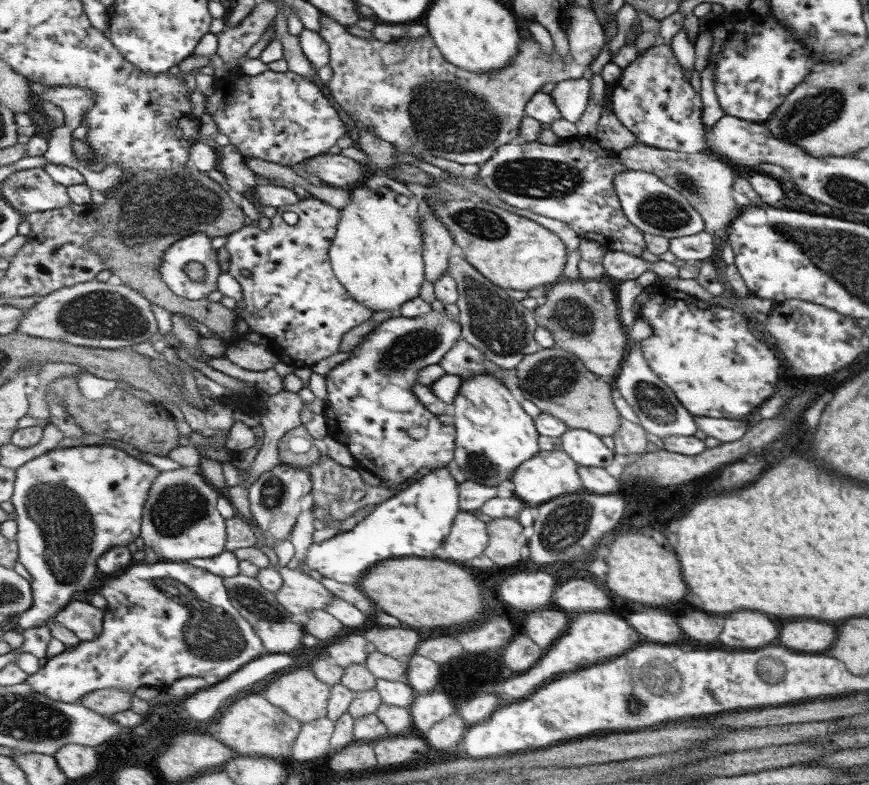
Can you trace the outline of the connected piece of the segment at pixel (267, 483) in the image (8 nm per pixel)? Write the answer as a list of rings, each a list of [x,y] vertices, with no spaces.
[[[279,463],[261,473],[261,478],[251,486],[251,510],[250,519],[253,523],[257,521],[257,528],[260,530],[260,536],[263,538],[261,544],[258,542],[256,548],[260,550],[263,546],[273,550],[273,546],[277,541],[289,539],[293,526],[299,520],[301,514],[301,502],[305,498],[310,497],[312,492],[313,481],[309,469],[294,467],[288,464]]]

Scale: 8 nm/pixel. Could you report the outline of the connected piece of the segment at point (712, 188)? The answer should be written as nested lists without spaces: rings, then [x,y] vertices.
[[[645,143],[616,152],[619,161],[629,169],[647,171],[676,190],[701,215],[704,230],[711,236],[725,238],[727,227],[742,207],[741,201],[734,195],[732,182],[735,172],[725,166],[725,162],[713,153],[693,153],[666,151]]]

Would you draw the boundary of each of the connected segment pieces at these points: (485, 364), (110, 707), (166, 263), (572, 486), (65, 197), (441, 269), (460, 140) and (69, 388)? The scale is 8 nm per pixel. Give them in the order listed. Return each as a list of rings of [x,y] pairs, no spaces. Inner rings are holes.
[[[461,339],[441,360],[440,365],[449,374],[470,377],[483,373],[493,373],[503,382],[507,368],[501,368],[496,362],[491,362],[488,356],[465,339]]]
[[[105,688],[85,694],[81,702],[95,712],[111,716],[115,712],[123,712],[131,708],[133,692],[124,688]]]
[[[196,232],[174,242],[165,252],[160,264],[162,280],[175,294],[189,300],[204,300],[217,290],[217,278],[223,274],[217,249],[206,232]]]
[[[541,451],[537,456],[523,461],[512,474],[515,496],[531,506],[539,506],[565,494],[571,494],[585,489],[580,474],[578,462],[565,451]]]
[[[43,167],[15,172],[3,186],[6,200],[25,216],[72,203],[68,186],[53,180]]]
[[[427,202],[423,209],[425,247],[424,260],[426,261],[426,278],[433,284],[450,268],[451,252],[456,240],[453,238],[447,225],[440,220],[434,208],[429,208]]]
[[[587,6],[574,17],[575,32],[571,34],[575,49],[574,61],[563,64],[557,50],[553,50],[551,60],[549,54],[543,52],[541,43],[524,30],[519,46],[519,54],[511,66],[495,70],[495,72],[477,73],[465,72],[463,68],[447,62],[440,52],[433,36],[423,36],[419,40],[403,38],[394,42],[383,42],[375,38],[359,38],[349,34],[346,26],[339,24],[333,17],[323,14],[321,17],[321,32],[319,33],[329,43],[331,63],[334,72],[327,86],[337,104],[356,121],[365,125],[378,137],[396,146],[403,154],[424,154],[439,157],[469,167],[483,166],[503,145],[509,144],[513,138],[521,134],[523,119],[527,116],[527,104],[538,95],[547,83],[559,83],[564,80],[578,79],[585,76],[585,70],[591,69],[596,60],[603,54],[607,43],[603,25],[592,6]]]
[[[73,375],[59,378],[57,382],[47,386],[45,399],[48,404],[53,401],[63,404],[87,433],[99,433],[109,438],[116,436],[143,452],[169,457],[170,452],[181,445],[181,435],[177,431],[177,423],[171,420],[170,412],[159,403],[137,400],[130,394],[122,393],[119,388],[107,398],[91,400],[82,393],[77,375]]]

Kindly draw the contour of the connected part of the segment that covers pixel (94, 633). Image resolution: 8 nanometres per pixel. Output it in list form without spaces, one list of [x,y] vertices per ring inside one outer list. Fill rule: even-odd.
[[[72,600],[50,623],[64,624],[75,631],[81,641],[92,641],[103,633],[105,612],[94,604]]]

